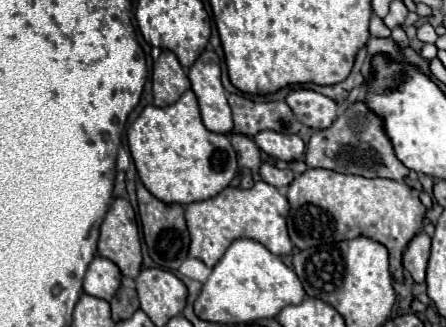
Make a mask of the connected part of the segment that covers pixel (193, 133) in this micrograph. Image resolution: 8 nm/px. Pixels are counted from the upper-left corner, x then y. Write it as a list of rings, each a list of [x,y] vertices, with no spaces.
[[[187,90],[175,104],[171,104],[167,108],[147,106],[139,114],[139,118],[131,124],[131,128],[127,132],[127,142],[129,142],[129,150],[131,150],[131,156],[137,166],[141,182],[153,196],[157,196],[159,200],[163,200],[167,204],[171,204],[171,202],[189,204],[189,202],[213,198],[223,188],[227,188],[229,182],[237,174],[237,154],[235,154],[229,138],[225,134],[209,132],[203,126],[193,90]]]

